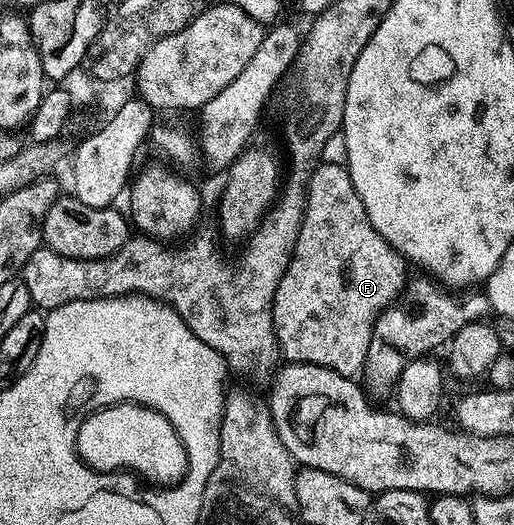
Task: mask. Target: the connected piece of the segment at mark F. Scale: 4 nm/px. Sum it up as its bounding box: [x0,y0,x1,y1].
[273,163,407,377]

